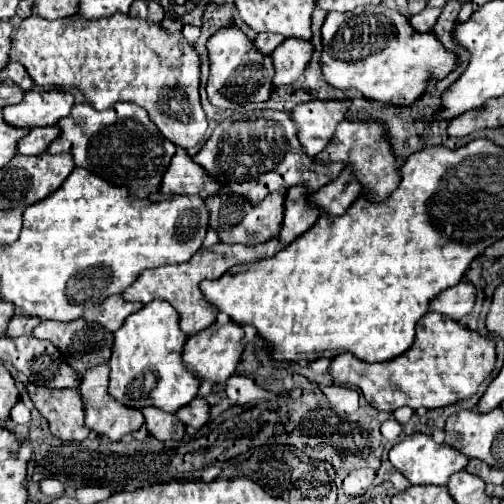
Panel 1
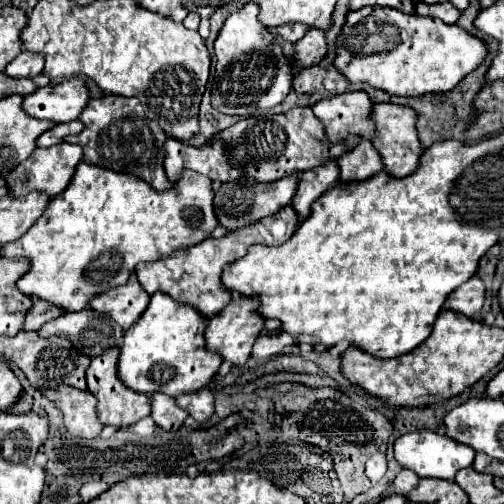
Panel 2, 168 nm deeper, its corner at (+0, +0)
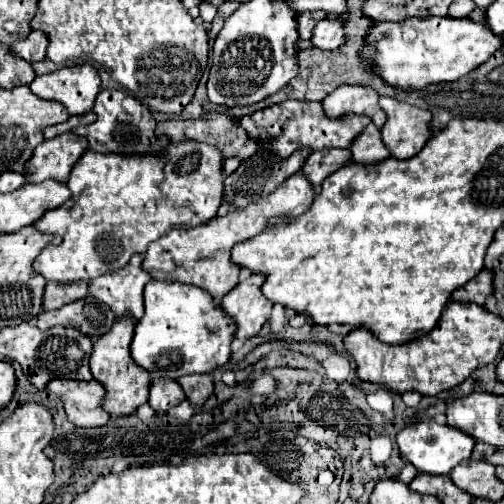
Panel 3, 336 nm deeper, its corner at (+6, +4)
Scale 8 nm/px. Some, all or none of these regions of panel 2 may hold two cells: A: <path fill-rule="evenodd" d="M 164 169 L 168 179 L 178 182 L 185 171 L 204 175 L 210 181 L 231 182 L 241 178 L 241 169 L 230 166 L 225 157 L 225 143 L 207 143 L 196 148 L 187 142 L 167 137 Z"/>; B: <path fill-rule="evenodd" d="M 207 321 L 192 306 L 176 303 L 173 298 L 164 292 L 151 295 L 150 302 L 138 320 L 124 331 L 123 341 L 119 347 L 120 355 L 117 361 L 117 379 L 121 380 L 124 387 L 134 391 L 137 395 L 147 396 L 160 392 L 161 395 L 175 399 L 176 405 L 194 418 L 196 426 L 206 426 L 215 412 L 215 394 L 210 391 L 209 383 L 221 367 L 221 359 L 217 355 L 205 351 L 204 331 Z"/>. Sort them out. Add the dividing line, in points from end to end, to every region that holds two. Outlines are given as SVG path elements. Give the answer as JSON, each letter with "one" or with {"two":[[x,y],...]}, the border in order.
{"A":"one","B":{"two":[[207,386],[205,385],[190,394],[182,394],[175,399]]}}

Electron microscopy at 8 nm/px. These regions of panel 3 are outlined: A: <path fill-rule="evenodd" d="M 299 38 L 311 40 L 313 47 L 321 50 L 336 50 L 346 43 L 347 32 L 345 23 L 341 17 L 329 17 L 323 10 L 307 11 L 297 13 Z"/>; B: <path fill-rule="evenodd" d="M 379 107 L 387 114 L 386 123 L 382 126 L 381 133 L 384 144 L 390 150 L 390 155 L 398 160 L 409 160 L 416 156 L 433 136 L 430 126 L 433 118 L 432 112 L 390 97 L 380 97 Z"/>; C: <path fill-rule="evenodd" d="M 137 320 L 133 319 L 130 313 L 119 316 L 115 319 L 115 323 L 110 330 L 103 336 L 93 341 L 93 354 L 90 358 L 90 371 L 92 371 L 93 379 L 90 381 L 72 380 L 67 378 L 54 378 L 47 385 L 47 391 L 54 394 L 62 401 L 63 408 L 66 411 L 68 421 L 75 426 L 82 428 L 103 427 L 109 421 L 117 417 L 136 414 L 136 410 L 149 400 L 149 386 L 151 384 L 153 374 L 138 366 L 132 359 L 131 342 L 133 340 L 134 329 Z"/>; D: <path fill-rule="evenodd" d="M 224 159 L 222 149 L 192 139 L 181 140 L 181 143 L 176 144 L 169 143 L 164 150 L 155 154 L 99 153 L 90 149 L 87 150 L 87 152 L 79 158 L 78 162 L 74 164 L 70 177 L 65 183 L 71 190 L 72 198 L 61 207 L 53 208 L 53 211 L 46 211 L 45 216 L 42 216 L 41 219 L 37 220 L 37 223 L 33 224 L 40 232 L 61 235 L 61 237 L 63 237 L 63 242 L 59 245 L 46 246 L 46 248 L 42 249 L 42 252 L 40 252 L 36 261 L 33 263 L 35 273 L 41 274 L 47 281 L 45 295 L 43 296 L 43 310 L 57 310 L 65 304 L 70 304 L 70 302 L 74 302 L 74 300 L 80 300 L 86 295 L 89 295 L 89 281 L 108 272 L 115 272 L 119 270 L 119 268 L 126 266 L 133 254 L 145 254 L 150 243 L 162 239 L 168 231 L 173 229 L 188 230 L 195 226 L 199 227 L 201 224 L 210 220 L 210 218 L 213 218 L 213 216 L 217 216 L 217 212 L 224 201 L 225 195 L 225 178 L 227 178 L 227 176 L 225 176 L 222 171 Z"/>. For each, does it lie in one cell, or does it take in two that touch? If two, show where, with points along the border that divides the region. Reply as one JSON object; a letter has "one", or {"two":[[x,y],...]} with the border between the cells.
{"A":{"two":[[327,16],[313,28],[310,36],[311,39]]},"B":"one","C":{"two":[[93,379],[105,390],[101,405],[112,419]]},"D":{"two":[[47,281],[82,279],[88,281]]}}

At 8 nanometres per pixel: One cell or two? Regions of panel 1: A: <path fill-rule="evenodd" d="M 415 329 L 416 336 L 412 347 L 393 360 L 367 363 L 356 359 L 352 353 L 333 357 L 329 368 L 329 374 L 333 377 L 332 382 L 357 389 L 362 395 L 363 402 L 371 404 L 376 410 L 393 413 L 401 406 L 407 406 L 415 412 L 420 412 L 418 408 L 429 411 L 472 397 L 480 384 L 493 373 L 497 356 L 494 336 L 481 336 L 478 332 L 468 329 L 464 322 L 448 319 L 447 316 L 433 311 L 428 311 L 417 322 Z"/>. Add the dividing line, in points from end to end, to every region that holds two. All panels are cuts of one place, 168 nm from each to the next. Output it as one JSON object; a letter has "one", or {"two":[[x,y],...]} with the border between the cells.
{"A":"one"}

